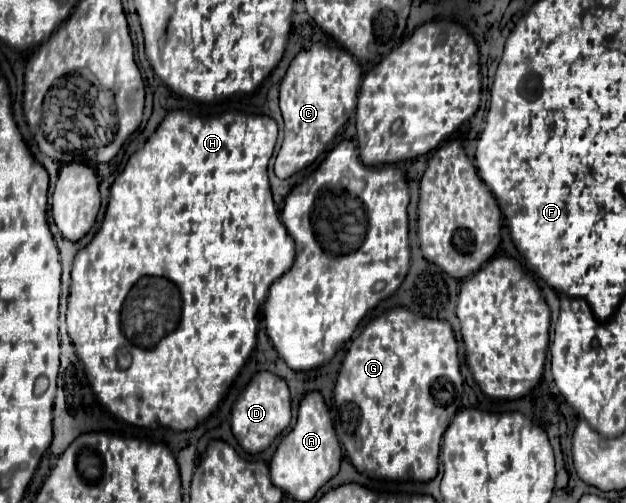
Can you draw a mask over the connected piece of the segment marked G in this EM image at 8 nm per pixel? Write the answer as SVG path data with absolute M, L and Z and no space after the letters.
M393 308L366 324L361 334L349 342L333 390L337 438L357 472L365 472L369 478L429 482L437 476L441 438L451 418L461 408L461 396L463 378L451 324L417 316L407 308Z

